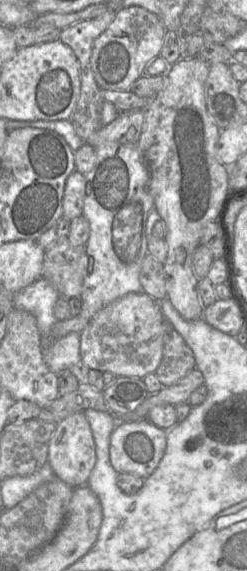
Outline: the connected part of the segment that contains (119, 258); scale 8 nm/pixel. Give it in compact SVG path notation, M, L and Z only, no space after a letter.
M105 143L95 149L95 164L85 174L85 198L82 216L90 227L89 239L85 245L88 255L87 274L84 277L80 299L82 309L78 316L58 320L51 329L51 339L56 340L71 332L80 333L89 323L93 315L104 306L130 292L143 292L140 283L142 263L148 255L146 233L147 218L154 207L150 192L150 174L147 164L137 144Z

